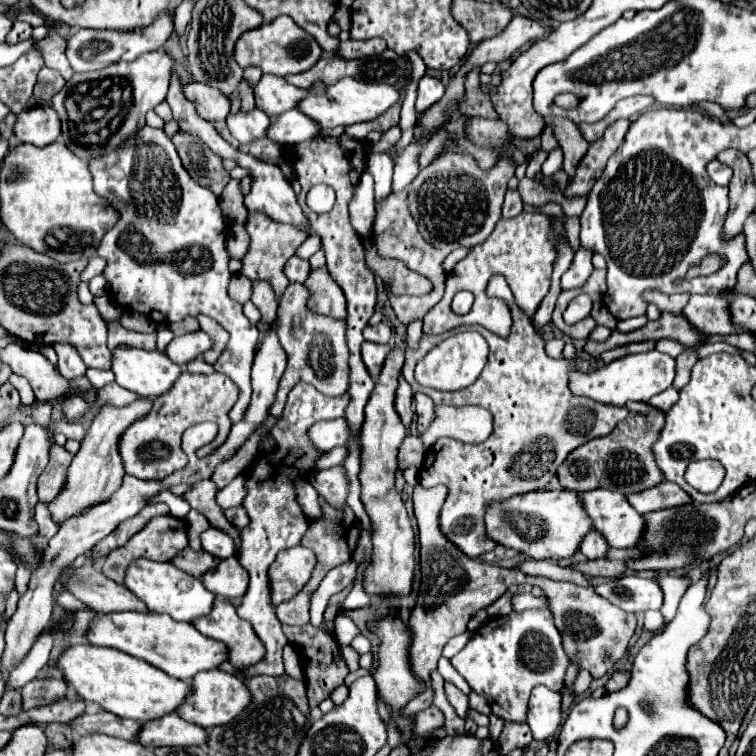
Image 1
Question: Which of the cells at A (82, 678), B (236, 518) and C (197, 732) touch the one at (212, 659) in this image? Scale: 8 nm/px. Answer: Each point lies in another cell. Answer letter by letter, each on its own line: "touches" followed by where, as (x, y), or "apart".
A: touches (140, 658)
B: apart
C: apart

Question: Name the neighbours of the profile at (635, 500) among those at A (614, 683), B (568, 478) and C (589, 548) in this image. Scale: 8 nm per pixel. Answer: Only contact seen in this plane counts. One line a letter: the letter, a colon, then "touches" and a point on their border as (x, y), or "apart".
A: apart
B: touches (644, 488)
C: apart

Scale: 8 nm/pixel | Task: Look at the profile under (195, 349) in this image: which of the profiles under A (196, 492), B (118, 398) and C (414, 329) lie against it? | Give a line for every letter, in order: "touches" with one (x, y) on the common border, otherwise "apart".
A: apart
B: apart
C: apart

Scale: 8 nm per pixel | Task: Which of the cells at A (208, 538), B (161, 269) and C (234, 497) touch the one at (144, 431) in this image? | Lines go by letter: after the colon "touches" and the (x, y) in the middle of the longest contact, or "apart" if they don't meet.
A: apart
B: touches (238, 392)
C: apart

